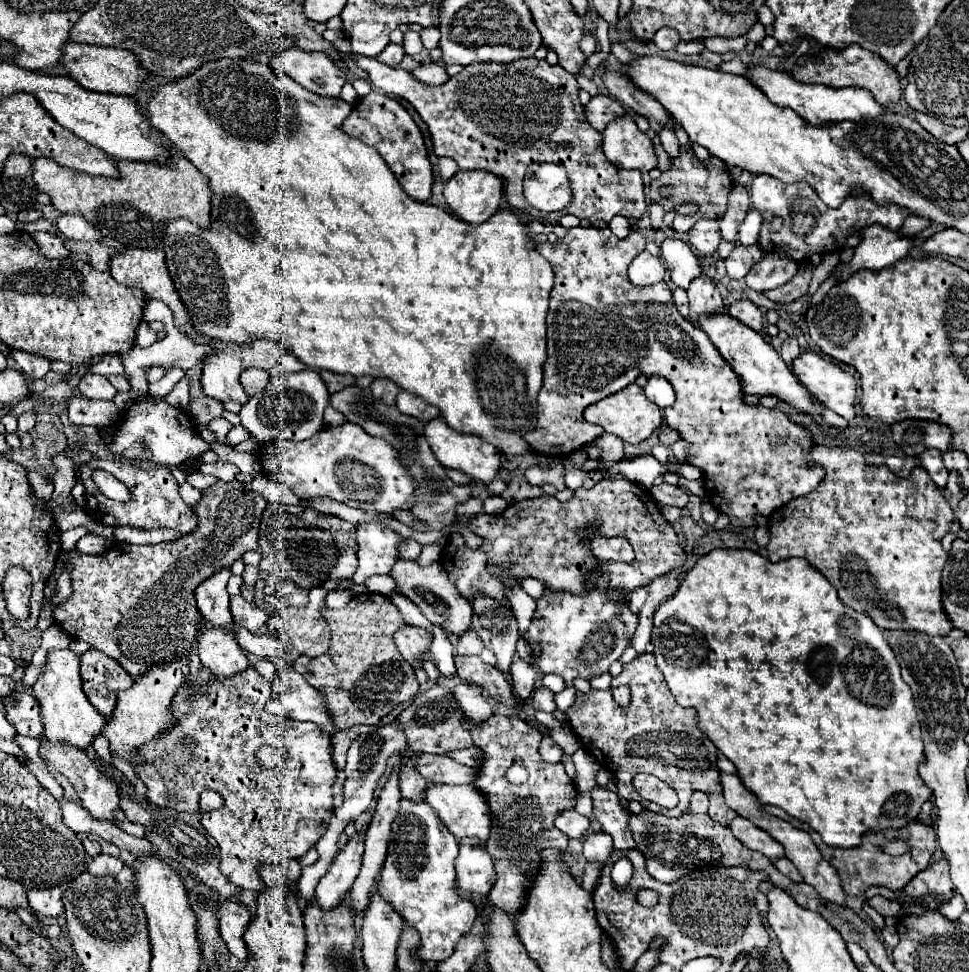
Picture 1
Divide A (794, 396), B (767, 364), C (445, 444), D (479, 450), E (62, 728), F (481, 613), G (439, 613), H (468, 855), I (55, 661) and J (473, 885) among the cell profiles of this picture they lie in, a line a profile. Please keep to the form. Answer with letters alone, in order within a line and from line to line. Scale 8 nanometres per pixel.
A B
C D
E I
F
G
H J

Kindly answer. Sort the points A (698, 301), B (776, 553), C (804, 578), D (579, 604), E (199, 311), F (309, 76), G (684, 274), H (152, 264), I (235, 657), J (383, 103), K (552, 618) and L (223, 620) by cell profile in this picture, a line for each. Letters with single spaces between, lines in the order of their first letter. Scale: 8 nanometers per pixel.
A
B
C
D K
E
F
G
H
I
J
L

